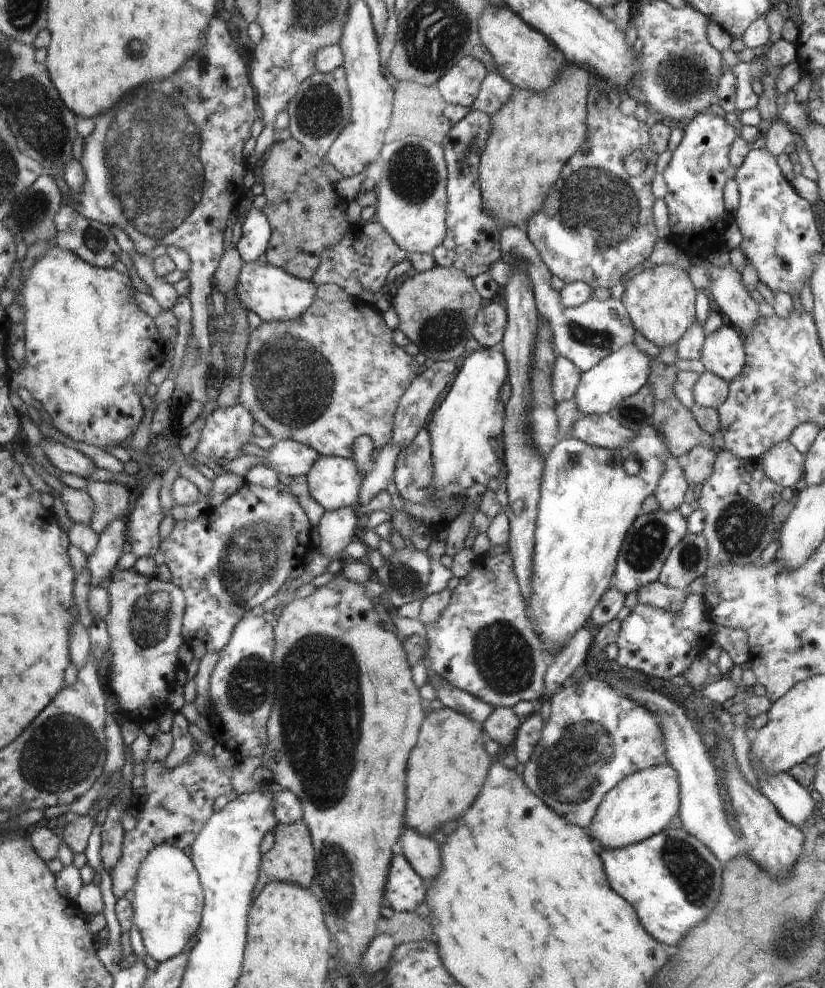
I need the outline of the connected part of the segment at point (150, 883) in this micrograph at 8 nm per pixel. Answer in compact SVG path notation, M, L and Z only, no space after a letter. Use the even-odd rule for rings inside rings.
M164 844L149 852L140 868L132 904L133 924L141 931L152 958L163 963L187 951L202 928L207 905L207 891L191 854L172 844Z

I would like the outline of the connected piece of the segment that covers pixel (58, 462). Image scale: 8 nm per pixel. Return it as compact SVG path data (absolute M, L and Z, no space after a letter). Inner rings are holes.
M44 437L41 446L48 460L62 472L71 472L88 479L94 470L98 470L98 464L94 458L64 443L50 442Z

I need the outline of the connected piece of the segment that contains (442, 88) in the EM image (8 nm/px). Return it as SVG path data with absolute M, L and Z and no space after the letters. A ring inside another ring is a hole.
M465 56L446 72L436 85L447 103L471 108L487 74L481 59Z

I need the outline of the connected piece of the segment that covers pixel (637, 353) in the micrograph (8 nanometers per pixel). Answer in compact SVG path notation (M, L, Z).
M624 346L622 350L617 350L603 358L594 369L587 370L581 373L579 386L575 392L576 406L586 414L609 414L623 400L636 394L642 386L647 383L648 377L651 374L652 359L644 354L638 346Z

